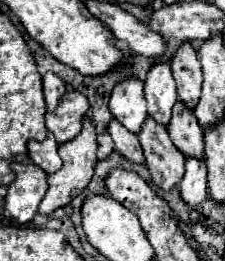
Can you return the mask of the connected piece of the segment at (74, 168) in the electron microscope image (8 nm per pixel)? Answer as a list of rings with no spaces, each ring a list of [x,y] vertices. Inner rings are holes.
[[[86,117],[84,119],[84,127],[82,127],[82,133],[78,135],[78,137],[74,137],[70,143],[64,143],[64,145],[60,145],[60,155],[62,155],[62,161],[64,161],[64,165],[54,173],[54,175],[50,175],[48,177],[48,193],[46,193],[46,197],[42,199],[42,203],[40,203],[40,209],[38,209],[38,213],[40,215],[44,215],[44,217],[50,217],[56,209],[60,209],[60,207],[66,207],[78,193],[82,193],[86,187],[88,187],[88,183],[90,183],[90,179],[92,179],[92,175],[94,175],[94,165],[96,165],[96,127],[94,127],[94,123],[92,123],[92,119],[90,117]]]

